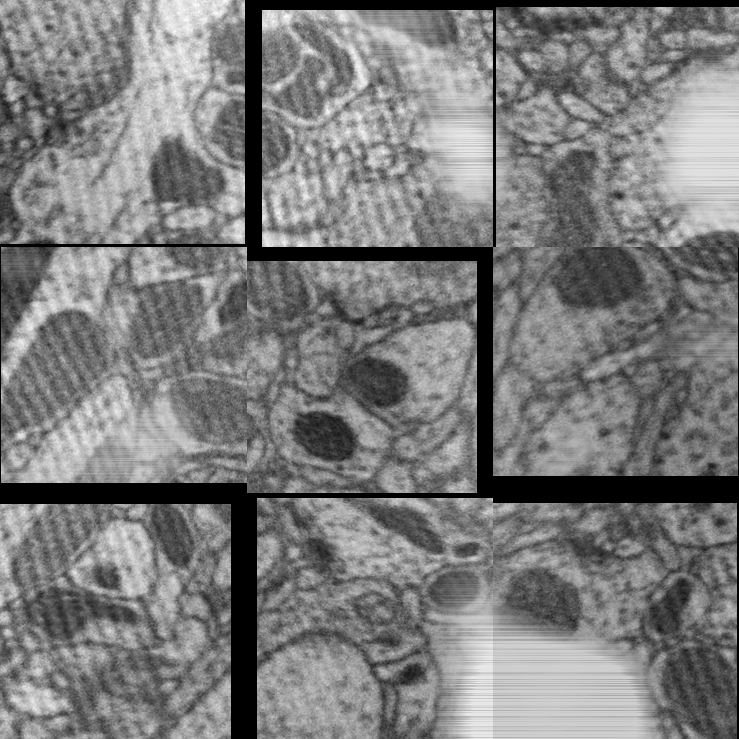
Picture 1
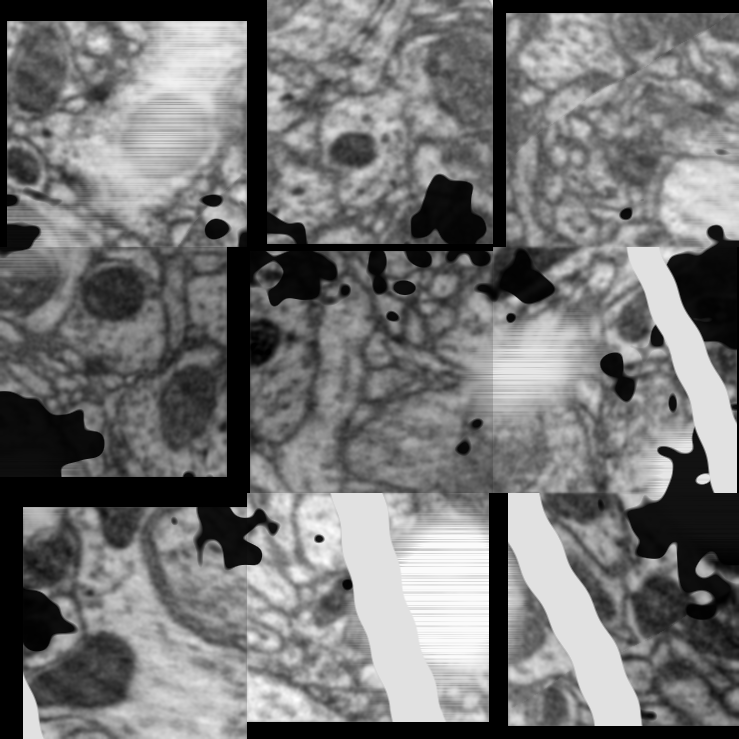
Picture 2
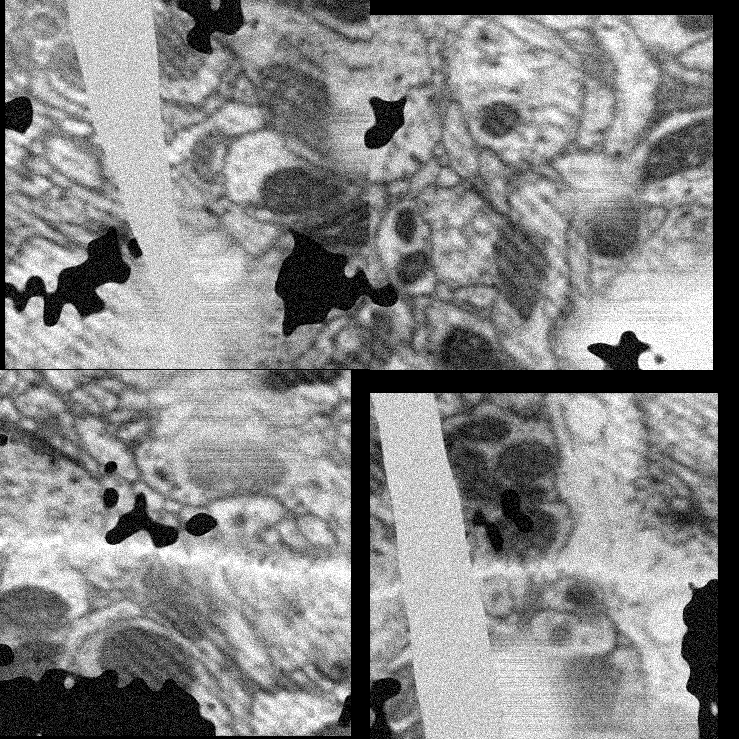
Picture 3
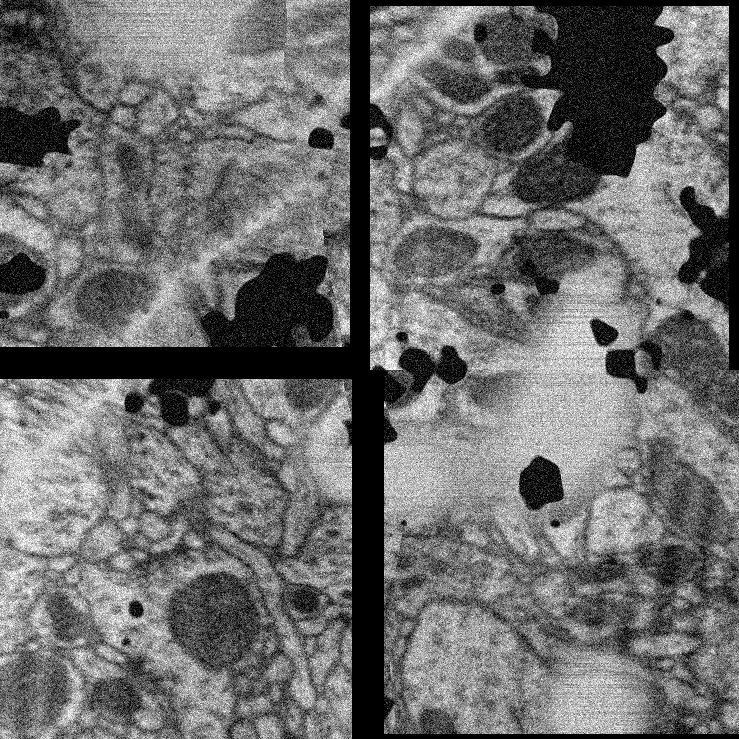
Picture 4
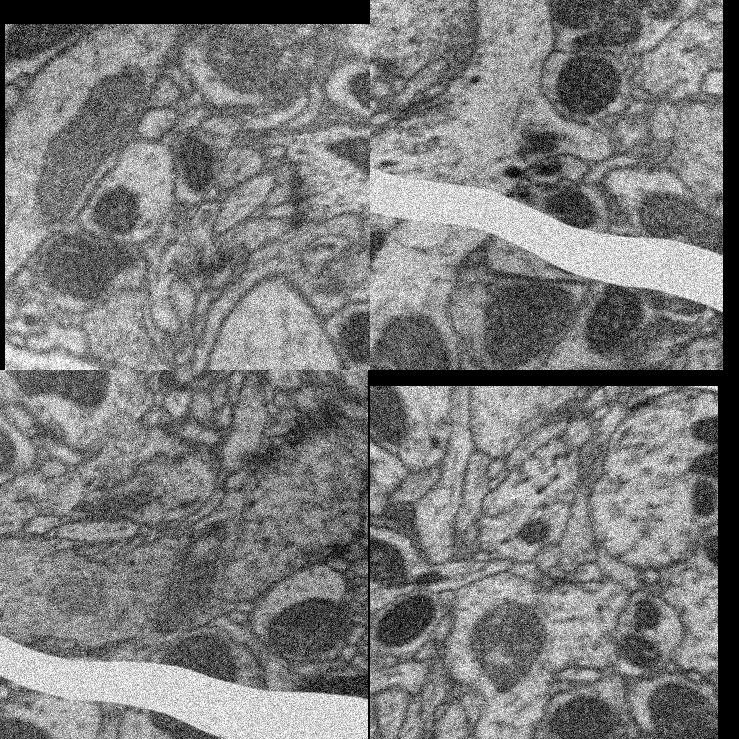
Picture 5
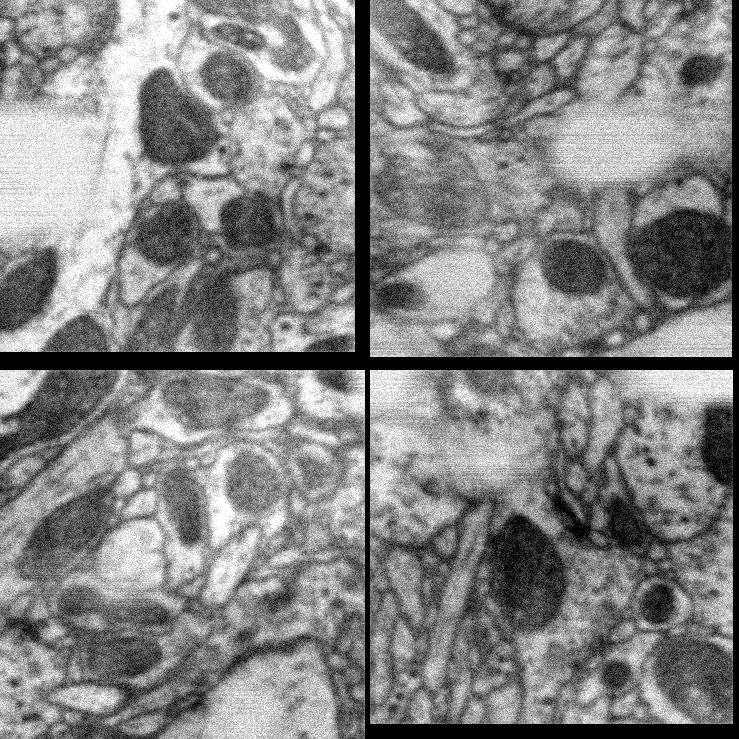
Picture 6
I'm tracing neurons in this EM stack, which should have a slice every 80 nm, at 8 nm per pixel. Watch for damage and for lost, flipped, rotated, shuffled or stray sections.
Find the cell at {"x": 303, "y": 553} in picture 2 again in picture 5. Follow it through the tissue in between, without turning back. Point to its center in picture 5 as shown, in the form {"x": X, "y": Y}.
{"x": 137, "y": 196}

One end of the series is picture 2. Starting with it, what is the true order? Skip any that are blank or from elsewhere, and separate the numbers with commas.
2, 6, 4, 1, 5, 3

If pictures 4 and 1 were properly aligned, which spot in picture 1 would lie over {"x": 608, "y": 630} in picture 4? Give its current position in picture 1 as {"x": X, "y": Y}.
{"x": 121, "y": 684}

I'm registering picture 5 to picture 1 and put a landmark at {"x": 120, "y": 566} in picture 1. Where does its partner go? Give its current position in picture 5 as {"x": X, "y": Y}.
{"x": 137, "y": 200}

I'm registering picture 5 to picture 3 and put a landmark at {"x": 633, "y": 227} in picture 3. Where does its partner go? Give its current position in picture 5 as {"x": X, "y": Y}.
{"x": 384, "y": 624}

